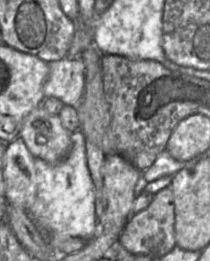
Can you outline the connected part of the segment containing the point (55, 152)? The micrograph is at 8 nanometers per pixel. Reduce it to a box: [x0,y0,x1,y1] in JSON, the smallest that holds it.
[19,105,70,164]

